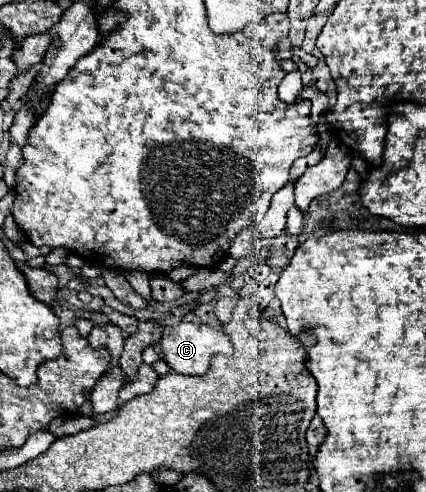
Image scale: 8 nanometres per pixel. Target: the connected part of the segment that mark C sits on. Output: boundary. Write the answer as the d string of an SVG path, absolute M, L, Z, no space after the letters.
M178 323L178 325L162 325L162 341L160 341L164 361L176 371L184 375L204 375L210 367L210 359L214 355L232 355L230 337L216 327L204 323Z

